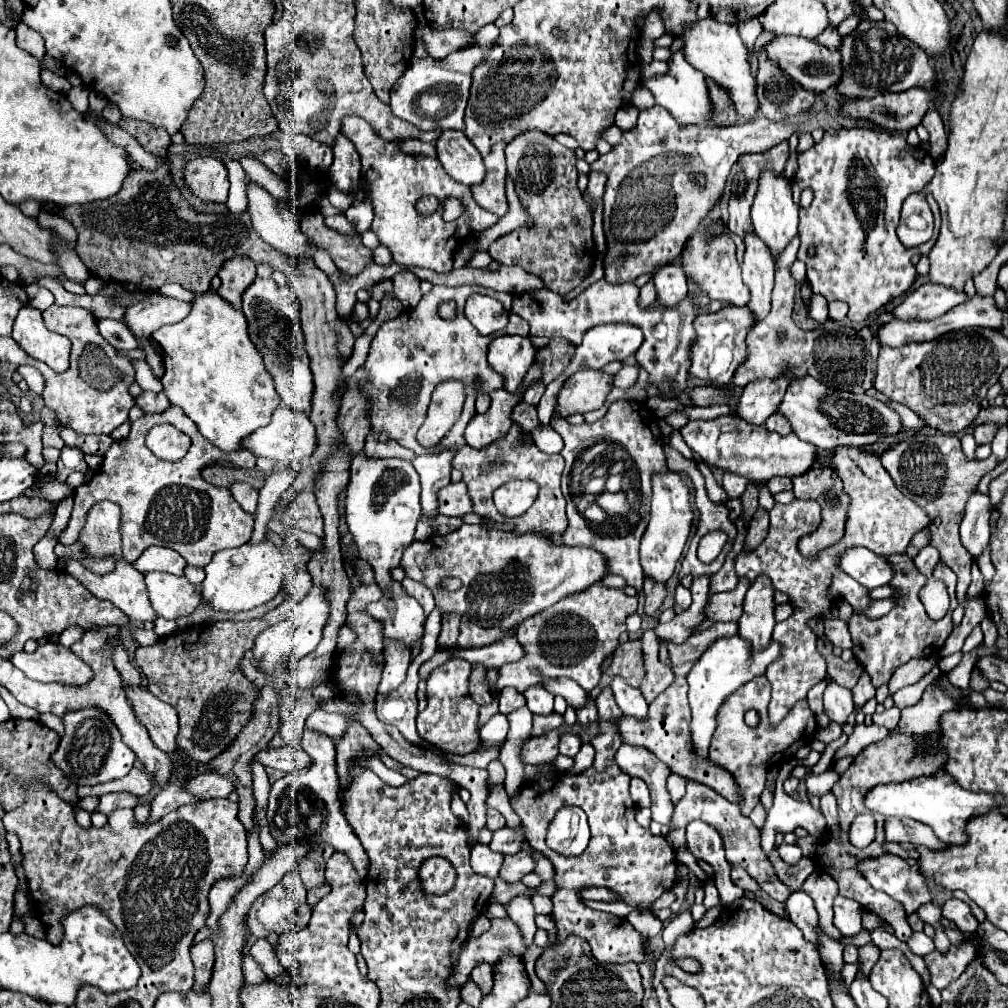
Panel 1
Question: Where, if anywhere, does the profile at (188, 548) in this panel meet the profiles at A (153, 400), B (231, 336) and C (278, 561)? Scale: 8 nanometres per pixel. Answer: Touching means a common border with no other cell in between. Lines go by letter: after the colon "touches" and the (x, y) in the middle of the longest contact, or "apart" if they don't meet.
A: touches (158, 411)
B: touches (201, 433)
C: touches (224, 549)

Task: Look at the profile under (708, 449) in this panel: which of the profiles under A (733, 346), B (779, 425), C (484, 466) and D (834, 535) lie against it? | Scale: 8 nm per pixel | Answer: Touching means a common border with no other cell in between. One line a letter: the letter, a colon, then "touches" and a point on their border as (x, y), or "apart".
A: apart
B: touches (775, 431)
C: apart
D: touches (805, 471)

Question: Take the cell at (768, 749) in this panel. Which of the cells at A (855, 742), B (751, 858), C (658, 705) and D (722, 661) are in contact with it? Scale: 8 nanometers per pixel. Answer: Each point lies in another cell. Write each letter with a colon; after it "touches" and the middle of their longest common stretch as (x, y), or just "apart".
A: apart
B: touches (742, 813)
C: touches (731, 775)
D: touches (720, 707)

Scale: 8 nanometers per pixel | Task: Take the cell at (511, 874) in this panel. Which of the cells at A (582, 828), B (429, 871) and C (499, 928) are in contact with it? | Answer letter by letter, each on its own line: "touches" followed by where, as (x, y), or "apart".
A: apart
B: apart
C: apart

